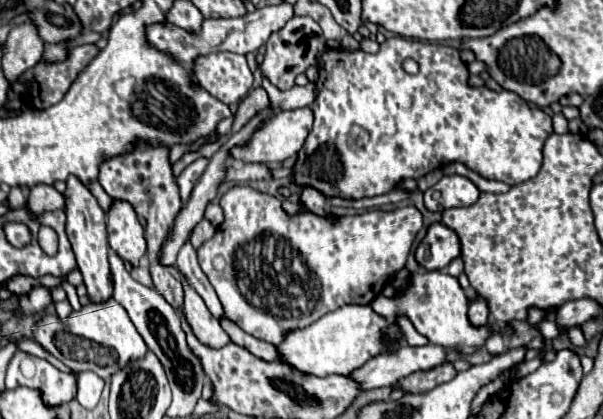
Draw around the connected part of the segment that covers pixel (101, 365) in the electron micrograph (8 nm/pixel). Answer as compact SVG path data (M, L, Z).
M115 300L83 306L79 312L73 312L65 322L57 316L45 316L33 328L33 336L49 354L53 354L65 366L73 370L91 370L103 380L111 378L113 372L125 368L129 360L141 360L141 356L149 352L145 340Z

